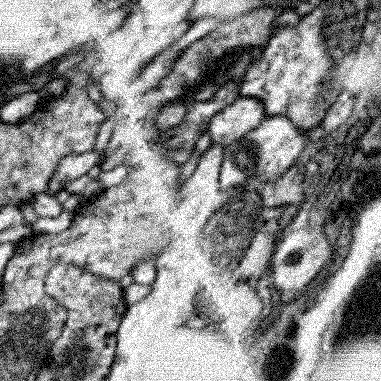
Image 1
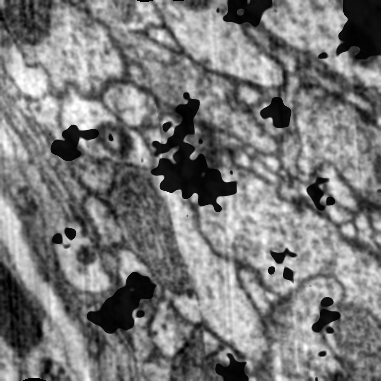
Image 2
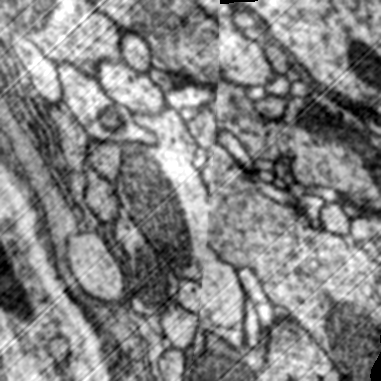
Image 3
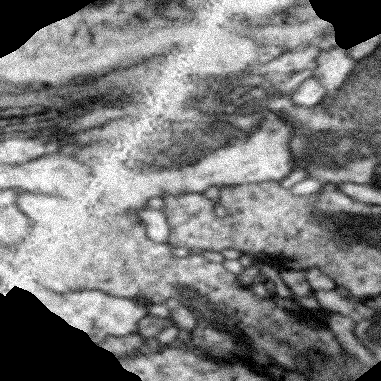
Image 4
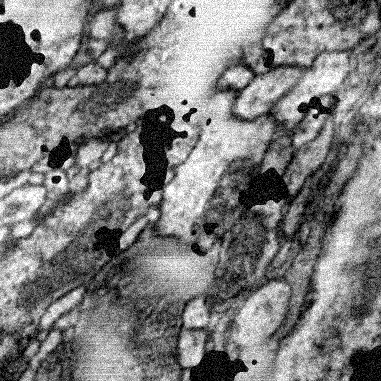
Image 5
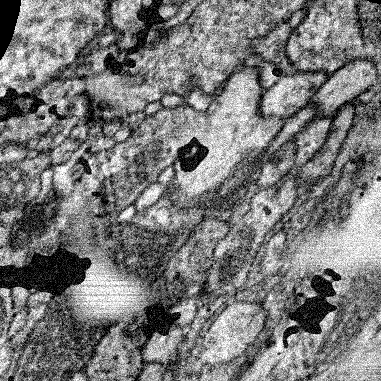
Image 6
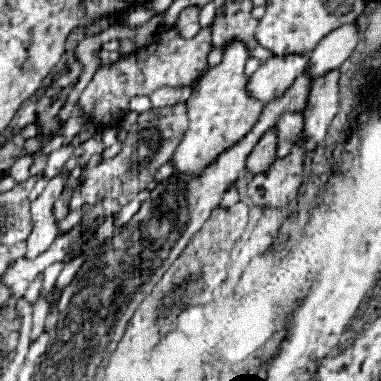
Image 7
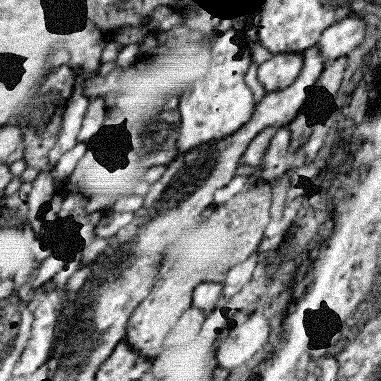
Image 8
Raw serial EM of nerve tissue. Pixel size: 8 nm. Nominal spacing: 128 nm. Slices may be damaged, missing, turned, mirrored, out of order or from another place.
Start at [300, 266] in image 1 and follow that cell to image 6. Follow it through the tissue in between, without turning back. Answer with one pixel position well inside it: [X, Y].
[239, 326]

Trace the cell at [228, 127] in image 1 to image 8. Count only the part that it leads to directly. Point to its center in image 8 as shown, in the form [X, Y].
[278, 75]

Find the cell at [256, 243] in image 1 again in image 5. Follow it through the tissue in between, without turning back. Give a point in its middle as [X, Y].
[308, 160]

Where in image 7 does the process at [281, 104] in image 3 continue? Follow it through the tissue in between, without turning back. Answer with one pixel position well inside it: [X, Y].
[49, 108]

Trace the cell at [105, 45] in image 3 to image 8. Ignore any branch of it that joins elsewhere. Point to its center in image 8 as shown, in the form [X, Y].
[297, 11]

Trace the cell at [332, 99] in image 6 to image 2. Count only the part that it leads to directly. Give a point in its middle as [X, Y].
[85, 121]

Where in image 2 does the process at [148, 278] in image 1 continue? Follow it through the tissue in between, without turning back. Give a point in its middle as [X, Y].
[249, 280]

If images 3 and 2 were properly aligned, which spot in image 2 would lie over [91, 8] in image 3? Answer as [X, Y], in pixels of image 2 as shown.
[85, 14]

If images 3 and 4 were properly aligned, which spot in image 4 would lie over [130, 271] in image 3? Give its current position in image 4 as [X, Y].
[222, 77]

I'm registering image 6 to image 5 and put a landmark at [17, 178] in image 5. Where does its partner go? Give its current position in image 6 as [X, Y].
[20, 154]

